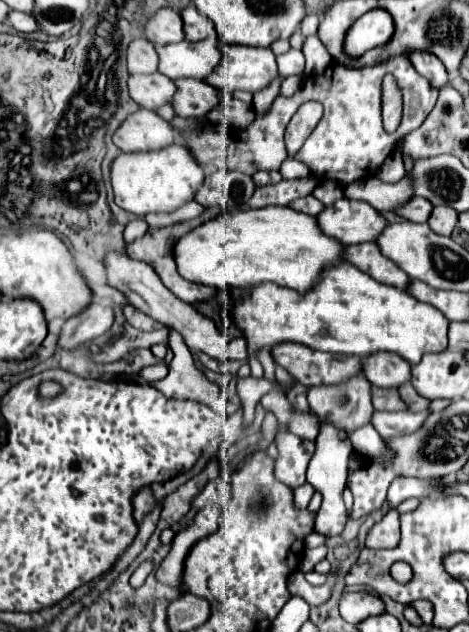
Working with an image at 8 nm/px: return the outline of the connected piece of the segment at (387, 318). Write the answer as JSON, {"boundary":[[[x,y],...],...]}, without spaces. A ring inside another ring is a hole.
{"boundary":[[[337,262],[325,268],[319,282],[305,294],[271,282],[255,284],[255,288],[249,288],[247,296],[235,302],[231,320],[247,342],[247,362],[253,378],[264,376],[257,352],[279,342],[297,342],[313,350],[361,358],[377,350],[389,350],[403,356],[409,364],[417,364],[423,354],[443,352],[447,348],[449,328],[447,318],[433,306],[415,300],[405,290],[375,282],[349,262]]]}

